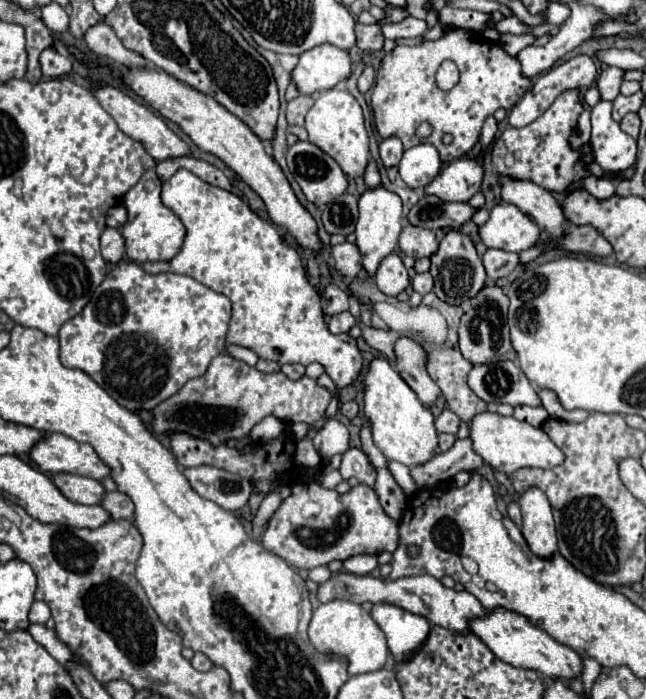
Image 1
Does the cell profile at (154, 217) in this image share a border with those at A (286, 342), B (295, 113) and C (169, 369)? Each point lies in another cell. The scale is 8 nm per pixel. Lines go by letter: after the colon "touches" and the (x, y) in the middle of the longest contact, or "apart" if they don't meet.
A: touches (179, 220)
B: apart
C: touches (134, 261)

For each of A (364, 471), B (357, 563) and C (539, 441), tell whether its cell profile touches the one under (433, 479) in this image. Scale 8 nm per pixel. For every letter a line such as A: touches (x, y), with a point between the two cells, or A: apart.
A: apart
B: apart
C: touches (475, 451)

